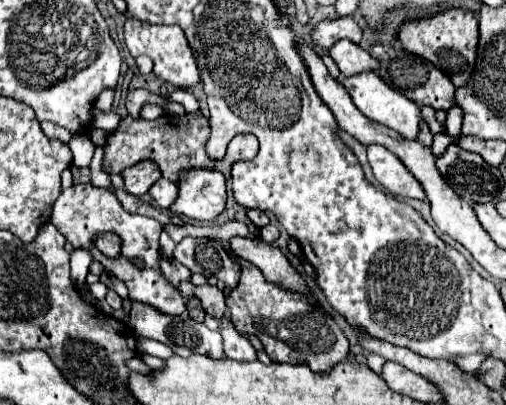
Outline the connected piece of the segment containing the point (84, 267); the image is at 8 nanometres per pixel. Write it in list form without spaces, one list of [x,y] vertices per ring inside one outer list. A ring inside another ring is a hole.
[[[74,248],[70,254],[70,268],[72,268],[72,282],[80,288],[86,280],[88,274],[88,266],[92,262],[90,252],[86,252],[86,248]]]

